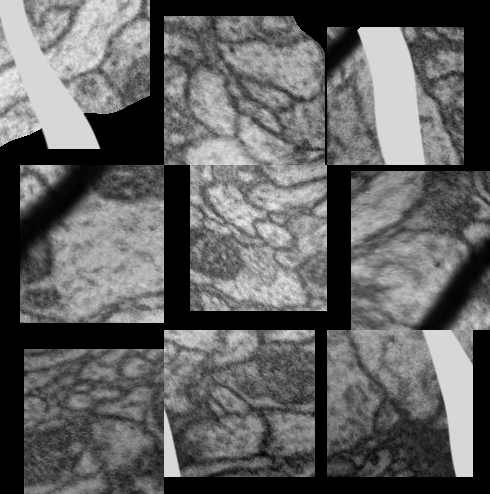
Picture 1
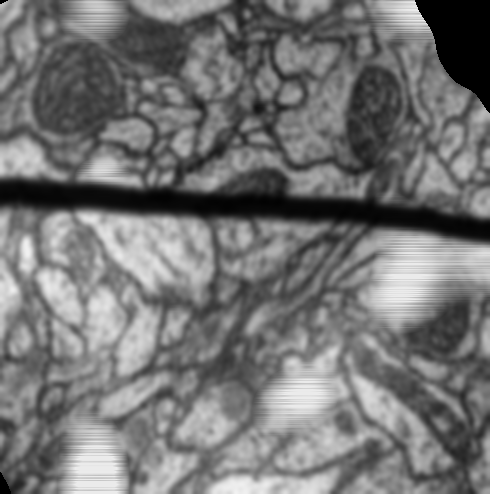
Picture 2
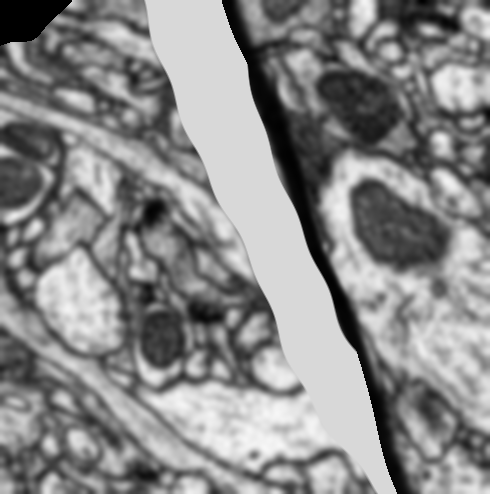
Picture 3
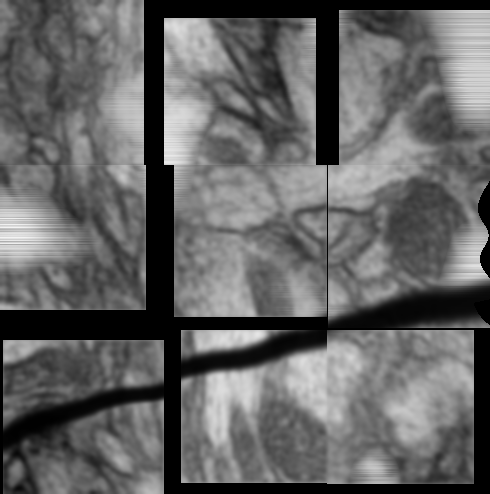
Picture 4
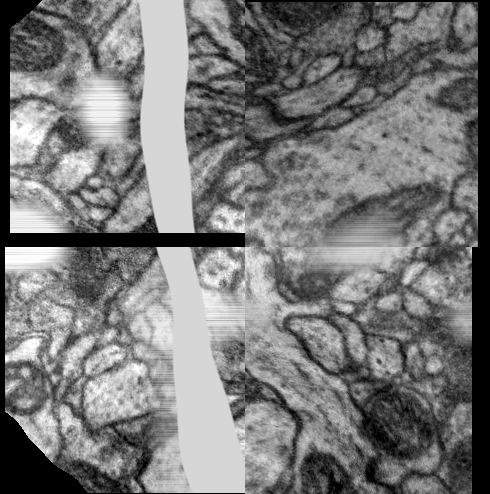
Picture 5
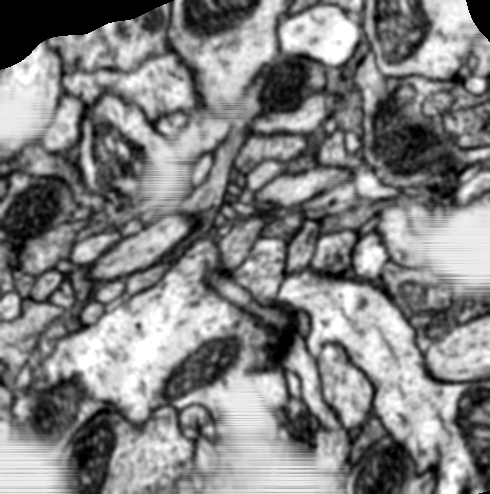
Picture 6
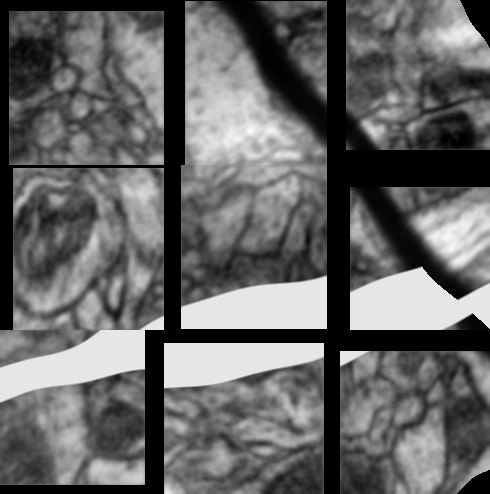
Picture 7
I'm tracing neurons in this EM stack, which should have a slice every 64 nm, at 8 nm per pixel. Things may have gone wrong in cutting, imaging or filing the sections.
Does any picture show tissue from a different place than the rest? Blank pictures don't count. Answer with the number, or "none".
3

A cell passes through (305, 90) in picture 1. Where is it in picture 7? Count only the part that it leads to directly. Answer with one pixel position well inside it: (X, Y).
(418, 456)

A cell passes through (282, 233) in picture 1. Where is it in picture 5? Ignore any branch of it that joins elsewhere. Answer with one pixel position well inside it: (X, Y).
(368, 37)

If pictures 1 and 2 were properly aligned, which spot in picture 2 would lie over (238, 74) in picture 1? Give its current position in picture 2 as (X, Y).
(13, 296)

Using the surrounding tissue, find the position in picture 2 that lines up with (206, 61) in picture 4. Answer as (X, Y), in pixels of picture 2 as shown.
(10, 292)

